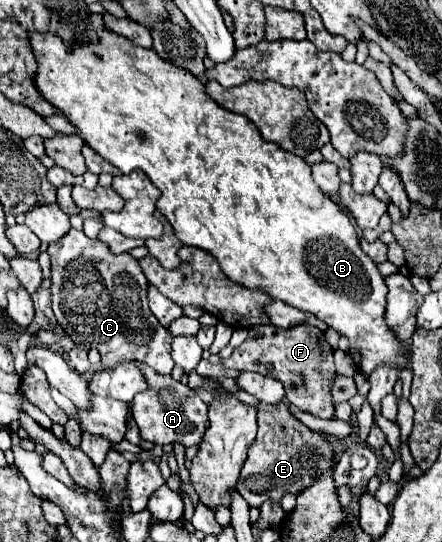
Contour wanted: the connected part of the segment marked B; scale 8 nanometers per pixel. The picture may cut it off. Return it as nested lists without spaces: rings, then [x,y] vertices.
[[[110,30],[98,32],[98,38],[100,38],[98,44],[80,44],[80,46],[74,46],[72,52],[68,52],[68,46],[60,38],[56,38],[52,34],[32,34],[32,48],[34,48],[34,54],[38,56],[36,58],[38,60],[36,86],[42,92],[42,96],[48,102],[52,102],[78,128],[82,140],[92,150],[96,150],[102,158],[106,158],[110,164],[120,168],[122,174],[130,174],[134,168],[140,168],[142,172],[146,172],[146,176],[152,180],[152,184],[162,190],[162,196],[160,196],[156,208],[172,224],[174,234],[178,236],[178,240],[182,244],[186,244],[186,246],[194,246],[194,248],[202,248],[202,250],[210,252],[218,260],[218,264],[220,264],[222,272],[226,274],[226,278],[230,278],[234,284],[246,286],[250,290],[262,290],[272,300],[280,300],[284,304],[290,304],[290,306],[294,306],[294,308],[298,308],[302,312],[310,312],[312,316],[322,320],[328,328],[334,328],[336,332],[344,334],[348,338],[348,342],[350,342],[350,356],[352,356],[352,360],[358,366],[358,372],[362,376],[368,378],[370,372],[374,368],[378,368],[378,366],[390,366],[390,368],[398,368],[398,370],[408,366],[408,358],[406,358],[404,348],[400,346],[400,340],[396,338],[396,334],[388,328],[388,324],[384,320],[386,294],[388,294],[384,276],[380,274],[378,266],[370,260],[370,256],[366,256],[362,252],[358,234],[356,234],[348,214],[336,202],[332,202],[326,194],[322,194],[318,190],[318,186],[312,180],[312,172],[310,172],[310,166],[306,164],[306,160],[292,154],[292,152],[280,150],[276,144],[270,144],[270,142],[262,140],[258,128],[246,116],[230,112],[230,110],[218,106],[204,92],[204,84],[196,76],[190,76],[186,70],[182,70],[178,66],[172,66],[170,62],[158,58],[158,54],[154,54],[154,50],[140,48],[140,46],[132,44],[130,40],[118,36],[118,34],[110,32]]]

